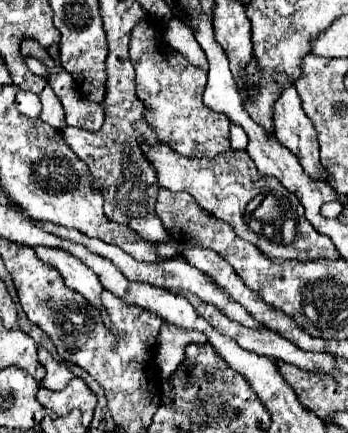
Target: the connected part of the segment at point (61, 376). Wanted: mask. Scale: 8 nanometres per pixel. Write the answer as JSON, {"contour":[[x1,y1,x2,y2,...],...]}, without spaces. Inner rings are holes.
{"contour":[[39,348,39,362,41,362,41,364,45,366,45,370,47,370,47,374,45,374,43,382,41,382,43,388,61,390,61,388,65,388,67,382,73,378,73,372,71,372,65,364,57,362,57,360,49,354,49,350,45,350,45,348]]}

